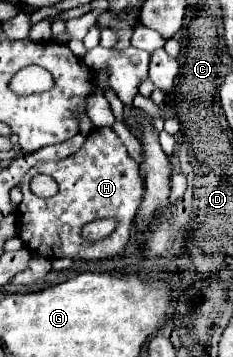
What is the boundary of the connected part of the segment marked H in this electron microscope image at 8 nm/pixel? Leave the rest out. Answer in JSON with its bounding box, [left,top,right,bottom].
[17,127,145,259]

